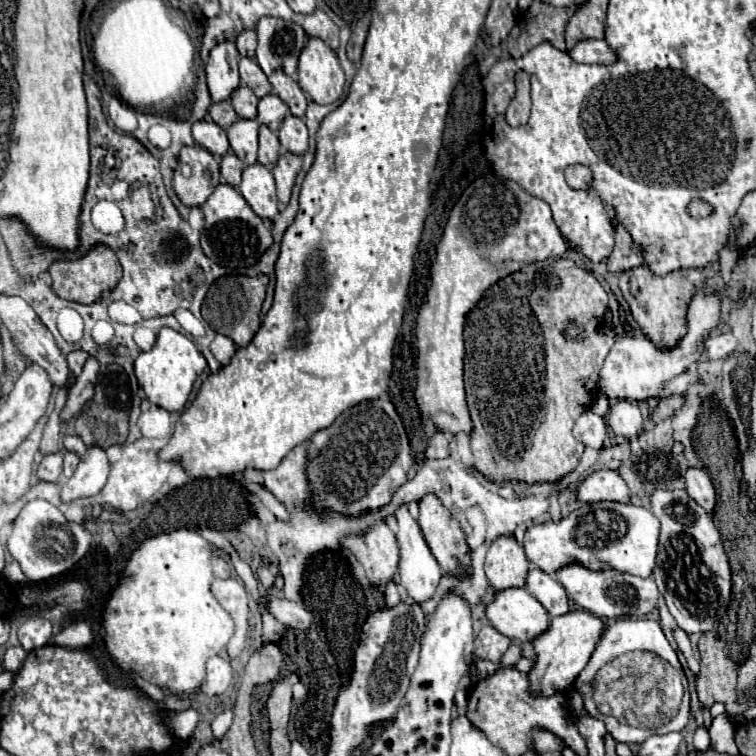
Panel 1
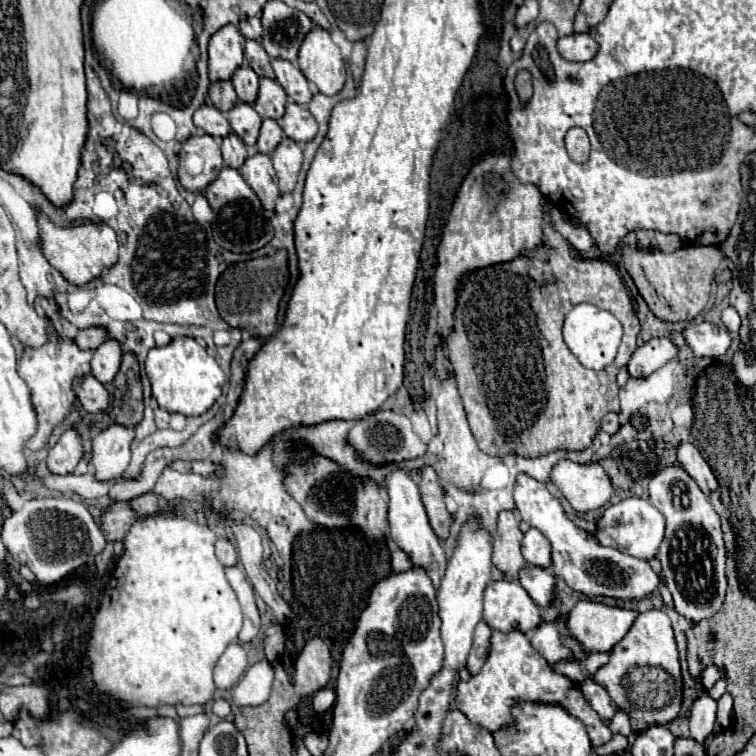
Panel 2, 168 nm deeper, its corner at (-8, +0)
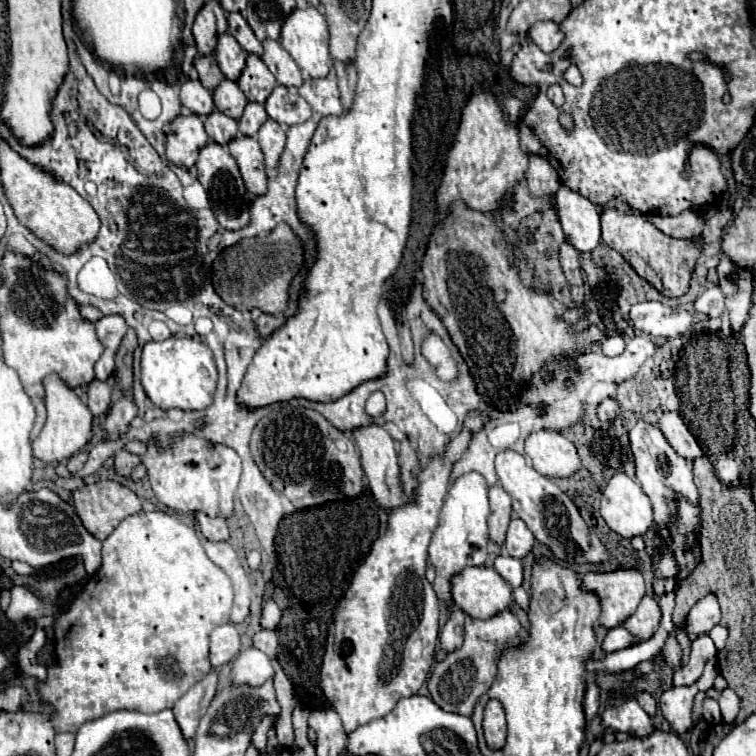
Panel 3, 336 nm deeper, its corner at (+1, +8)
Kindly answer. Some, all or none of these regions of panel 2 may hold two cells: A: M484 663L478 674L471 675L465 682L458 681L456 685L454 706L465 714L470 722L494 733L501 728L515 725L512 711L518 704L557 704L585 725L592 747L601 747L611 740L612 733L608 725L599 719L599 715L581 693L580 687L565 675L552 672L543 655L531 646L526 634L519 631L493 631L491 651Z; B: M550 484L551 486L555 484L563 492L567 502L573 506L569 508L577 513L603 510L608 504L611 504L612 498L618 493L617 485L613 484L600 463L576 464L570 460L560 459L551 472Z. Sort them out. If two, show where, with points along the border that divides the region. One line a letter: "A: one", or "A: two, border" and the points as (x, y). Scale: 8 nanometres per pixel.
A: one
B: one

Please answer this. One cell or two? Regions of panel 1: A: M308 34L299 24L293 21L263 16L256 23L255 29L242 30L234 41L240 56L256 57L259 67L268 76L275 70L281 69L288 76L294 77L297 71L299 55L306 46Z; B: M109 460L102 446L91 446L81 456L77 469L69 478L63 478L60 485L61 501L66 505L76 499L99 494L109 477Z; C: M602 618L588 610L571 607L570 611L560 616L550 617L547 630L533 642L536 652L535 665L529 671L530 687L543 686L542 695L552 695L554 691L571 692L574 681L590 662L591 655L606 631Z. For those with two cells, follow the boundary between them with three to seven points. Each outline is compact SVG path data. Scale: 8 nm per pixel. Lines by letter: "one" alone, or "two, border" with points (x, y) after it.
A: two, border (255, 29), (256, 43), (256, 56)
B: one
C: one

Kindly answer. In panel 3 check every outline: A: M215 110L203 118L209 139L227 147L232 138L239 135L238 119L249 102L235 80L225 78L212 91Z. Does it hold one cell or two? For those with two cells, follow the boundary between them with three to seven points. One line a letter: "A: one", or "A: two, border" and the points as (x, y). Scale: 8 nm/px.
A: two, border (215, 110), (218, 109), (236, 121)

